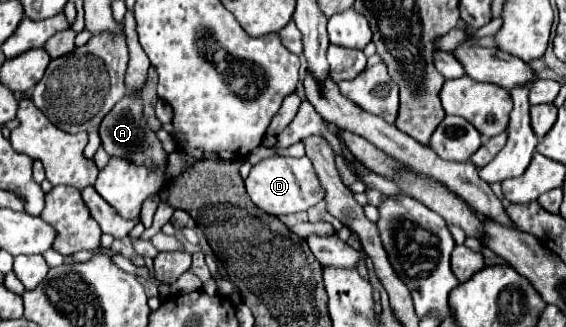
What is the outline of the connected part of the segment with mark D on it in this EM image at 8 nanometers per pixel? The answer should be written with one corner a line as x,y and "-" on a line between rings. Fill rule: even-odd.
280,155
264,159
258,165
254,165
246,179
246,189
258,209
276,217
308,211
310,207
318,205
326,193
308,157
292,159
292,157
280,157

